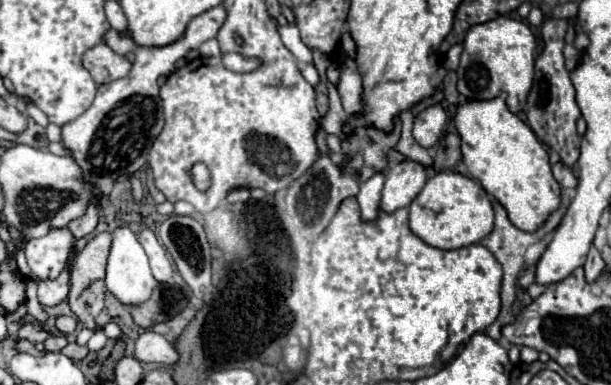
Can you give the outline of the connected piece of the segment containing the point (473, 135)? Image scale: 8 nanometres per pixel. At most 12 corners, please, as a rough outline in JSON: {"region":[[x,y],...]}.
{"region":[[502,95],[454,123],[468,173],[514,227],[538,231],[560,185]]}

